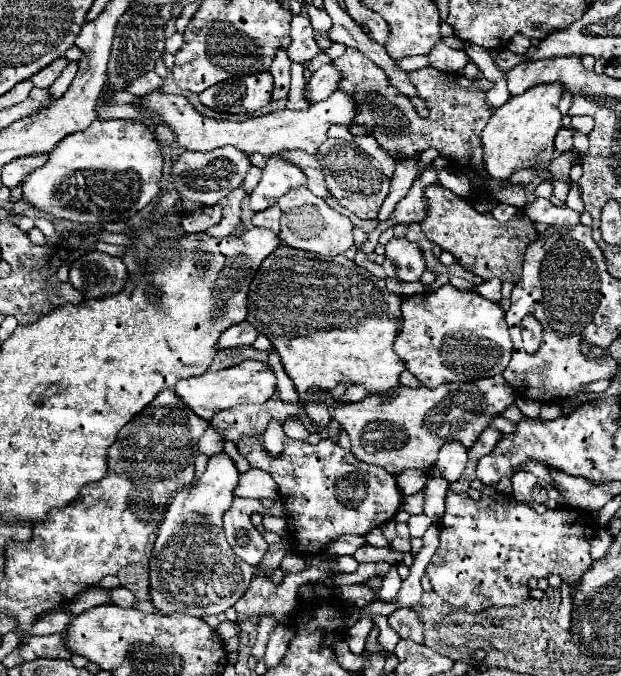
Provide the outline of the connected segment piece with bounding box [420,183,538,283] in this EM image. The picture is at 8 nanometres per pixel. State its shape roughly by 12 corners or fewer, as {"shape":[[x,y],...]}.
{"shape":[[438,183],[420,227],[484,281],[520,279],[538,237],[522,209],[502,225]]}

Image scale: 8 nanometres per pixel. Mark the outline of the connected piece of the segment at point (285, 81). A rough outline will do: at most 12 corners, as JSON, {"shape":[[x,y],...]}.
{"shape":[[282,49],[270,65],[274,99],[288,95],[290,59]]}

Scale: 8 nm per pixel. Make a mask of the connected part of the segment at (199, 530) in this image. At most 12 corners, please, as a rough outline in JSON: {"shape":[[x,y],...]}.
{"shape":[[222,451],[170,503],[150,555],[162,615],[224,613],[256,569],[222,531]]}

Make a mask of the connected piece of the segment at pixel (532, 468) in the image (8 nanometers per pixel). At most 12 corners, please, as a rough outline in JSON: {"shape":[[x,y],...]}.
{"shape":[[532,459],[520,463],[518,471],[530,471],[546,479],[554,488],[556,484],[540,461]]}

